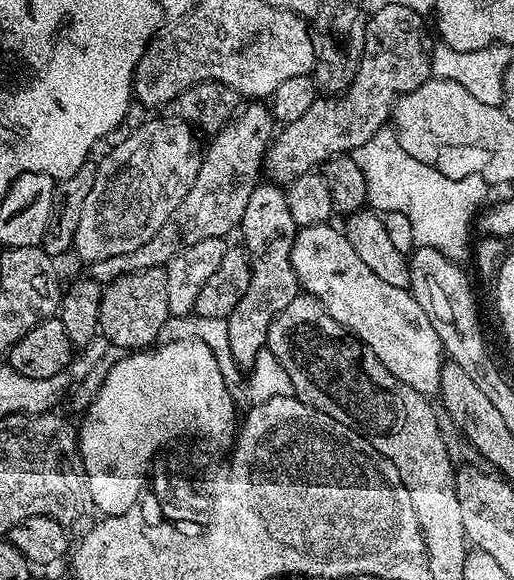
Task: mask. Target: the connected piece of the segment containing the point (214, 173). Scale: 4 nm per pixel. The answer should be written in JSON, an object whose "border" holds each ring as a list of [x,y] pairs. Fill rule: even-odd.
{"border":[[[264,103],[245,104],[232,120],[227,121],[223,128],[209,140],[212,142],[203,150],[198,175],[190,191],[186,191],[186,199],[178,203],[171,219],[162,223],[162,227],[158,227],[154,239],[149,239],[147,243],[142,243],[142,247],[138,247],[134,255],[134,261],[137,261],[135,264],[141,269],[158,269],[167,266],[168,260],[176,256],[185,245],[193,245],[202,239],[211,237],[227,238],[228,232],[231,229],[233,232],[239,226],[242,215],[246,211],[246,203],[250,203],[250,195],[261,180],[264,154],[272,144],[277,129],[278,122],[272,116],[271,108]]]}

